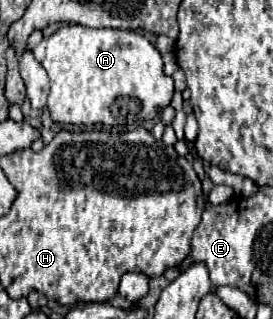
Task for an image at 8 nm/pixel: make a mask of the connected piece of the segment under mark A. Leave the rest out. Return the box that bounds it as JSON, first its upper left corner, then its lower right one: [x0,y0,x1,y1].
[33,25,173,129]

